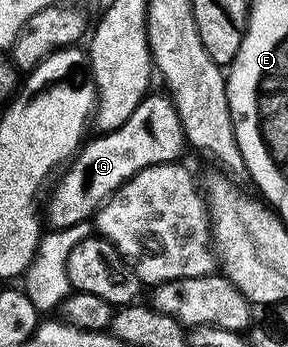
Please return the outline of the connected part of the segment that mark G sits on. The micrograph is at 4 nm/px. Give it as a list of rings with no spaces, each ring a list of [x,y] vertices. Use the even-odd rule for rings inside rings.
[[[150,94],[123,127],[98,136],[99,139],[91,139],[78,152],[77,158],[65,171],[67,173],[60,181],[50,205],[48,202],[45,217],[52,230],[63,231],[90,222],[106,201],[135,175],[180,158],[181,149],[187,145],[187,130],[182,127],[172,98],[163,95]]]

